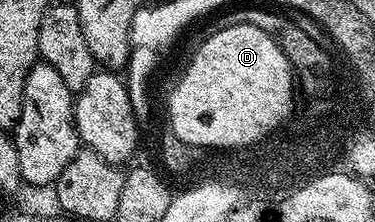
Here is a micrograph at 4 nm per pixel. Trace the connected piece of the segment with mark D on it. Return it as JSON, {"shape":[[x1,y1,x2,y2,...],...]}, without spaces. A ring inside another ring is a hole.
{"shape":[[228,29,222,37,206,36,201,46,193,53,193,58,189,61,189,66,185,69,185,74,177,81,177,86,173,89,173,94,169,97,169,124,168,128,183,140,185,143,197,145,202,151,213,149,216,145,227,145,226,147,236,147,240,141,251,140,251,135,265,133,266,127,271,127,275,119,280,119,283,110,289,109,289,69,283,67,283,51,277,45,277,41,264,33,259,35,257,29]]}

